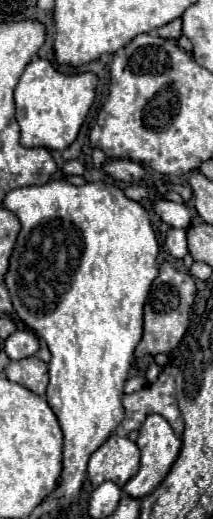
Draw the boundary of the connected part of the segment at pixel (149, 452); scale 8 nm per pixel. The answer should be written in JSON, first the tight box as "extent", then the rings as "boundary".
{"extent":[124,414,182,498],"boundary":[[[150,414],[150,416],[144,420],[142,428],[140,428],[140,436],[138,436],[138,442],[136,442],[136,444],[138,444],[140,454],[142,454],[142,456],[140,456],[140,470],[138,470],[136,476],[132,476],[132,478],[126,482],[124,492],[126,492],[128,496],[132,496],[132,498],[144,498],[144,496],[148,496],[148,494],[164,480],[164,476],[168,474],[172,462],[176,460],[176,456],[178,456],[178,452],[180,452],[182,442],[176,438],[174,430],[170,428],[170,424],[168,424],[160,414]]]}

